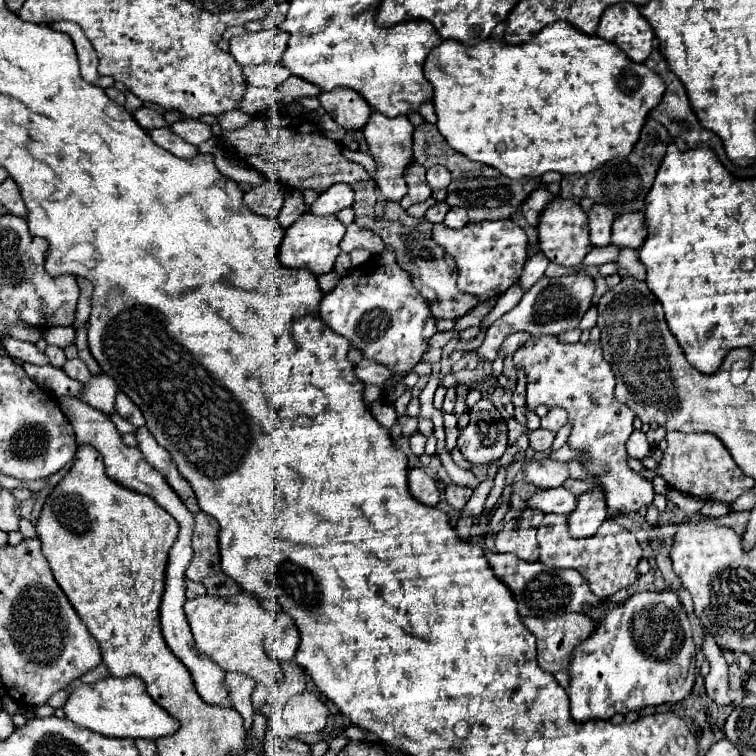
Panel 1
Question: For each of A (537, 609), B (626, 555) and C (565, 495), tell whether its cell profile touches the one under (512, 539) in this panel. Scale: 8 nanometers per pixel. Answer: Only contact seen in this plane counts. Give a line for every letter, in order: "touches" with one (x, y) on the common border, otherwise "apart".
A: touches (518, 557)
B: touches (536, 537)
C: touches (537, 508)

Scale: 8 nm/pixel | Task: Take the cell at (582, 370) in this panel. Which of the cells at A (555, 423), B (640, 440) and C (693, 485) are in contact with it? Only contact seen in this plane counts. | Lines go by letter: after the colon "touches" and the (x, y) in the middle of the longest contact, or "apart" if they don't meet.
A: touches (563, 409)
B: touches (626, 441)
C: touches (645, 478)

